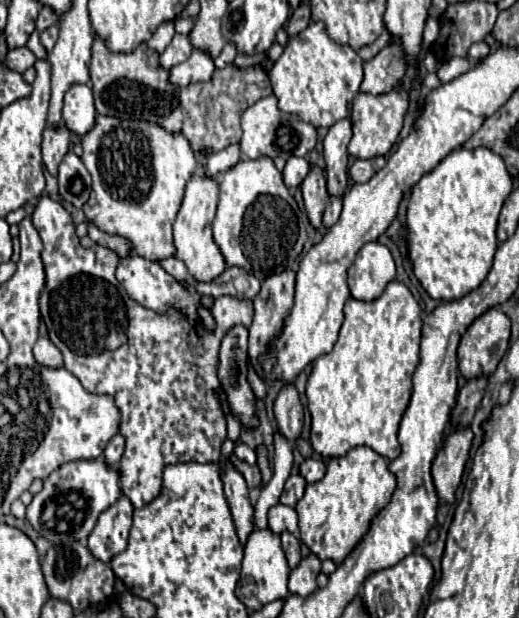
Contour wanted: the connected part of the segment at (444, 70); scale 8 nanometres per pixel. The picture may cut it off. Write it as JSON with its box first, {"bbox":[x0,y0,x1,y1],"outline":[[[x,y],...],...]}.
{"bbox":[436,60,470,82],"outline":[[[448,60],[442,64],[442,68],[436,72],[436,76],[440,78],[440,82],[448,82],[454,80],[456,76],[460,76],[462,72],[466,72],[470,68],[468,60]]]}

